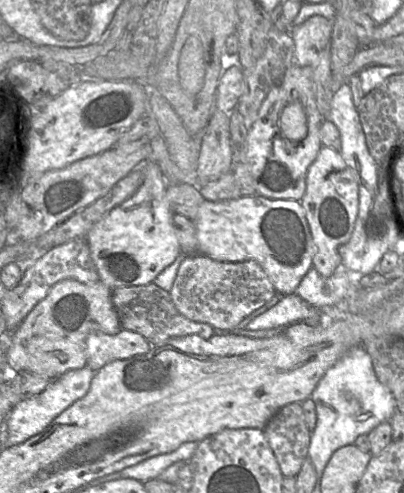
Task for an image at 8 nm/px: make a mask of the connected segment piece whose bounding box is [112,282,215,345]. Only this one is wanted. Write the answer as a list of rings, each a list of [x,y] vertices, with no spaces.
[[[154,282],[112,289],[112,302],[122,329],[141,334],[151,345],[163,345],[171,338],[192,334],[210,339],[215,334],[214,328],[209,324],[184,317],[176,309],[169,292]]]

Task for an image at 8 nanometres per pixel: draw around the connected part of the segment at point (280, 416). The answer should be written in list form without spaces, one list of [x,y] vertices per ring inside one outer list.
[[[290,403],[280,409],[263,432],[283,476],[296,477],[308,457],[311,439],[301,403]]]

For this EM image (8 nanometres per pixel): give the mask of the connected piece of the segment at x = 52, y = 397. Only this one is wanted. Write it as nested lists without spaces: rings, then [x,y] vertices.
[[[88,366],[66,372],[52,380],[40,394],[19,402],[7,418],[9,435],[4,448],[21,444],[43,432],[57,416],[88,393],[94,375]]]

